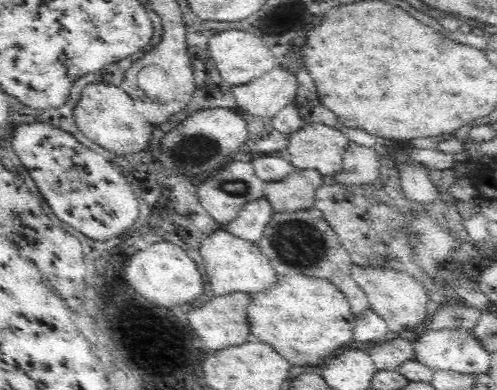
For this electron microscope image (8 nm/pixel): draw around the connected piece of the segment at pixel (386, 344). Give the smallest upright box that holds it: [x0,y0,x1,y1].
[367,335,415,371]

